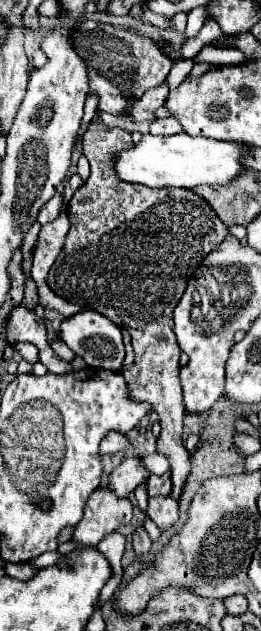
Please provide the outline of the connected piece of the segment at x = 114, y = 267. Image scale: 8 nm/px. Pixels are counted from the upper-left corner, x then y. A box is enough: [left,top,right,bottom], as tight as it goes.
[46,116,228,500]

